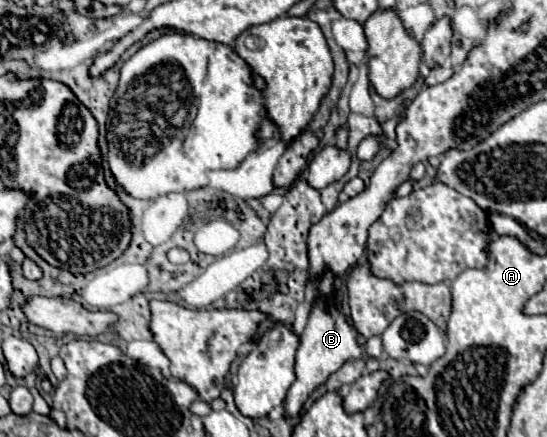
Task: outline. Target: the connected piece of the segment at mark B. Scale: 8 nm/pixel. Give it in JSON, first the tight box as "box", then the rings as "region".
{"box":[283,272,363,418],"region":[[[329,272],[319,280],[317,290],[319,290],[319,298],[315,300],[315,304],[311,308],[309,322],[305,326],[305,332],[301,336],[301,344],[299,344],[297,354],[295,354],[295,376],[297,376],[297,380],[291,384],[287,398],[285,398],[285,404],[283,404],[285,406],[285,418],[299,416],[303,404],[307,402],[307,398],[311,396],[311,392],[317,386],[325,384],[327,378],[333,372],[337,372],[349,358],[361,358],[363,356],[361,346],[357,344],[357,330],[345,322],[345,316],[339,310],[325,306],[327,294],[333,292],[333,276]]]}

